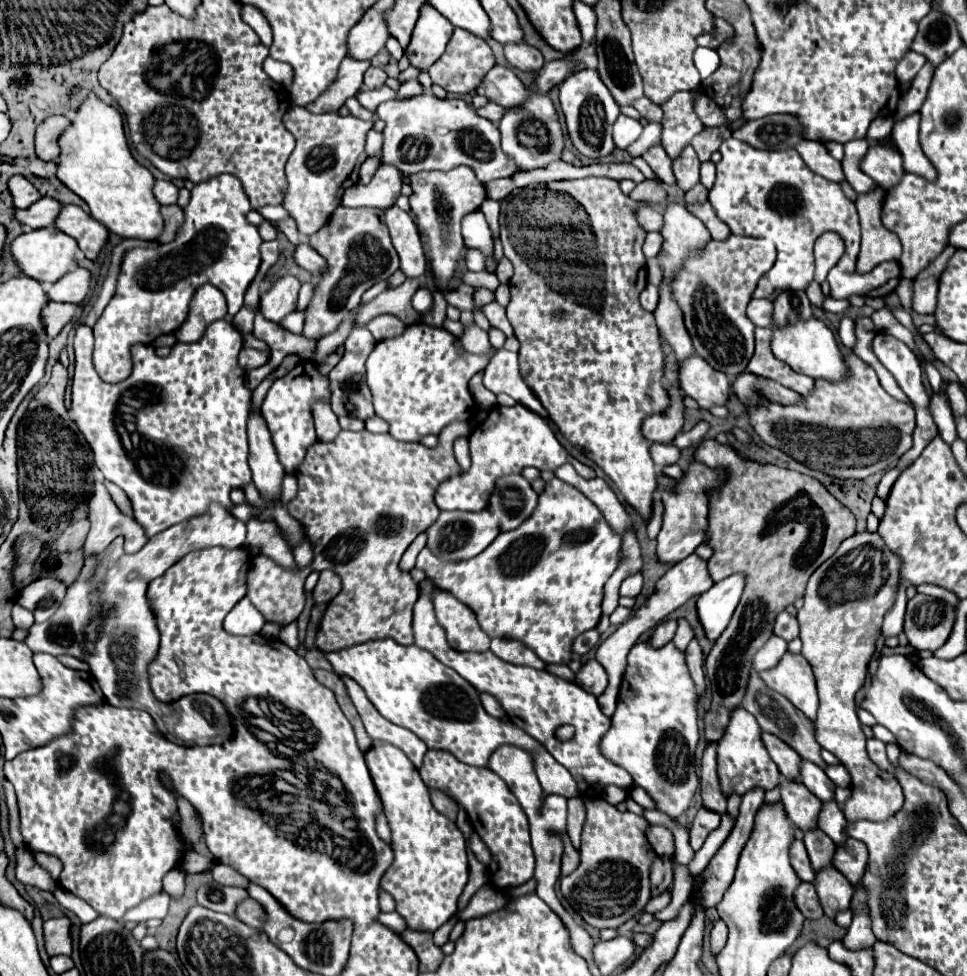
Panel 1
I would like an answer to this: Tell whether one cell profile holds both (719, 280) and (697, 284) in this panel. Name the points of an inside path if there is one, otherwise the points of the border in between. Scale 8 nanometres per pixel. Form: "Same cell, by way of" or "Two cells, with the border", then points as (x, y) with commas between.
Same cell, by way of (708, 279)

